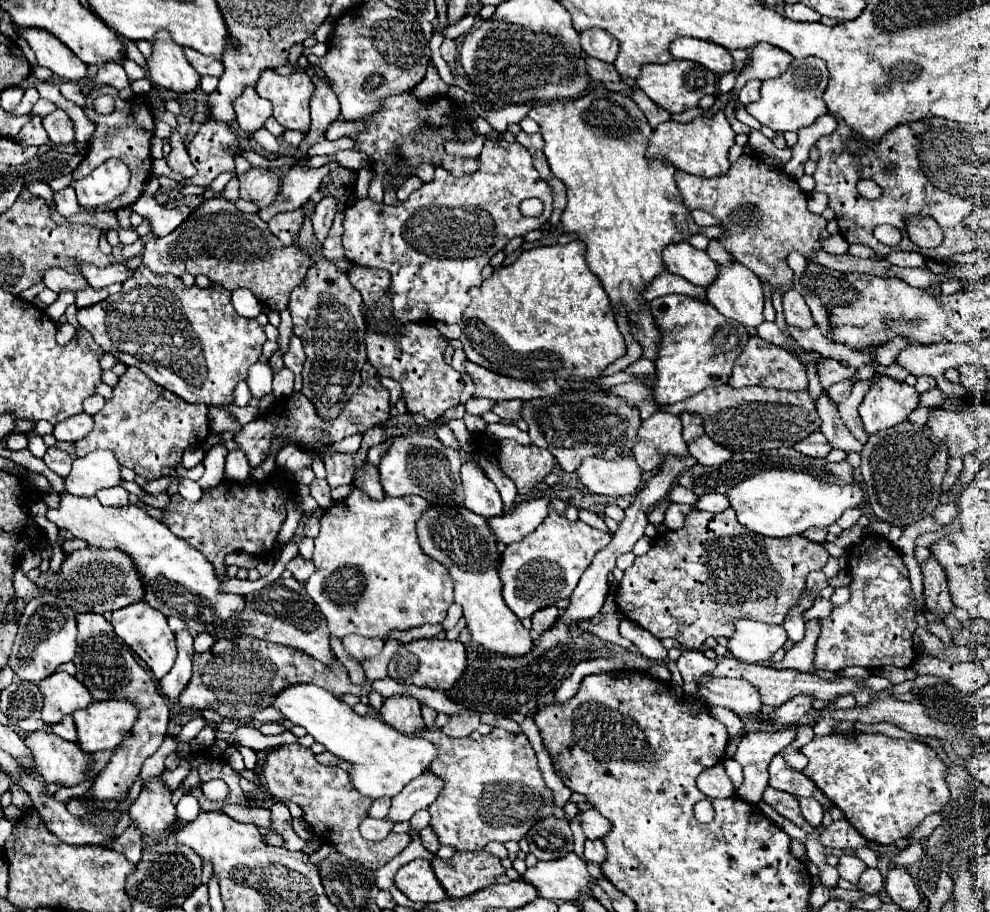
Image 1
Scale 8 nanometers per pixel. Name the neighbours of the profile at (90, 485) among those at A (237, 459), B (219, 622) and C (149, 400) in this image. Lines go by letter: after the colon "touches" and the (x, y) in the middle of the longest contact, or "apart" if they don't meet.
A: apart
B: touches (79, 495)
C: touches (104, 449)

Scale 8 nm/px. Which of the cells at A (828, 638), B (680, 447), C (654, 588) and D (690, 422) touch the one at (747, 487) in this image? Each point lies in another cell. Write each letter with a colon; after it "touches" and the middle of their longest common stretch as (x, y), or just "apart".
A: apart
B: apart
C: touches (757, 533)
D: apart

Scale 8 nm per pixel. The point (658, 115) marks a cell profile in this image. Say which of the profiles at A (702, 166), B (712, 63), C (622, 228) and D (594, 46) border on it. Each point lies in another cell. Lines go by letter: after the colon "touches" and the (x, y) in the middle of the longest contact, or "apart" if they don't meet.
A: touches (661, 123)
B: apart
C: touches (641, 111)
D: apart

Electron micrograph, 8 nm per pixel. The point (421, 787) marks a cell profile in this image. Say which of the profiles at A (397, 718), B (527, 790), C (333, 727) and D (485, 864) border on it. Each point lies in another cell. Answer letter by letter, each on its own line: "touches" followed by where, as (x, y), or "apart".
A: apart
B: touches (442, 788)
C: touches (408, 783)
D: apart

